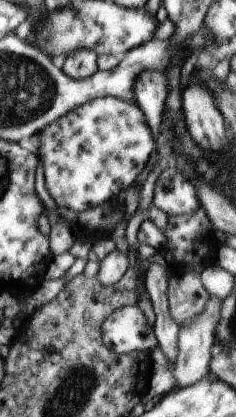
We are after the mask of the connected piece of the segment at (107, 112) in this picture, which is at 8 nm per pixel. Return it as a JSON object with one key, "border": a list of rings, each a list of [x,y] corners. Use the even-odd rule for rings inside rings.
{"border":[[[116,96],[82,103],[39,133],[36,156],[42,157],[46,190],[58,208],[66,207],[74,213],[122,197],[155,150],[143,110],[134,101]]]}

